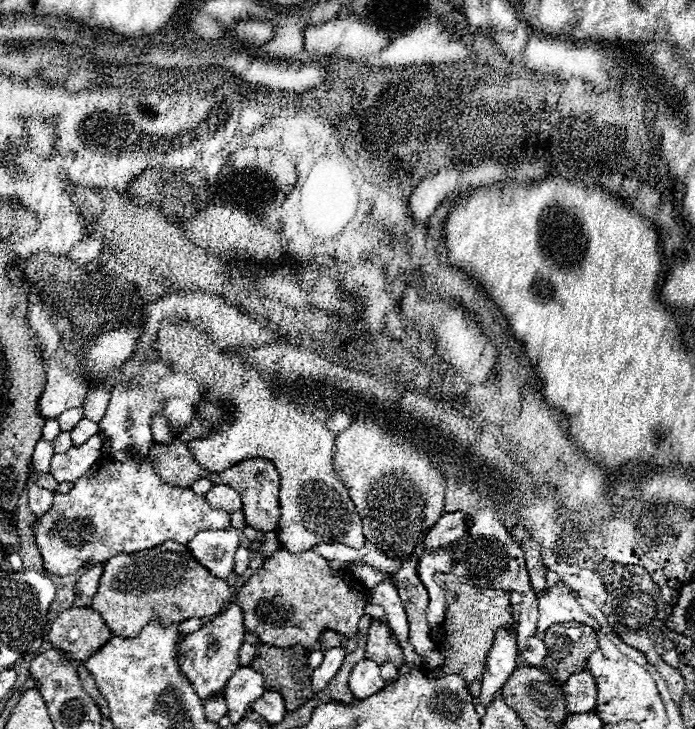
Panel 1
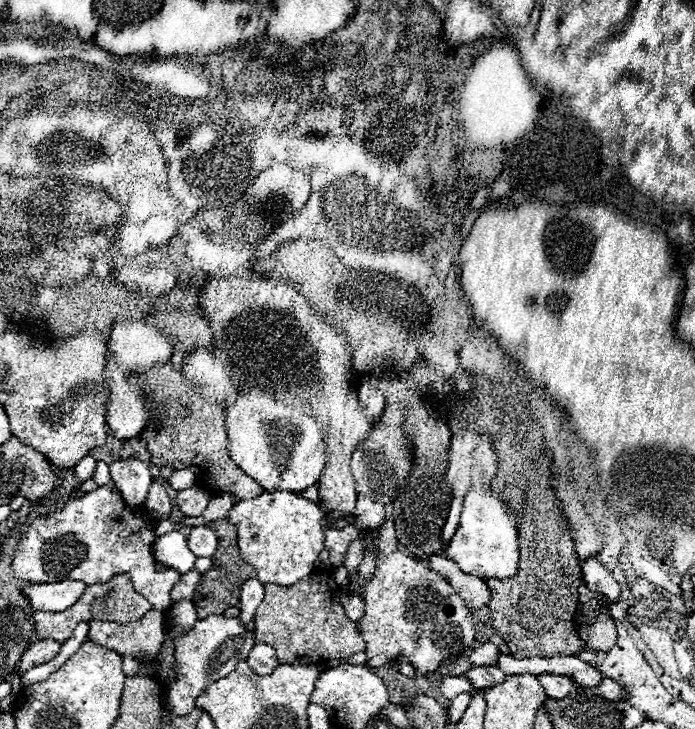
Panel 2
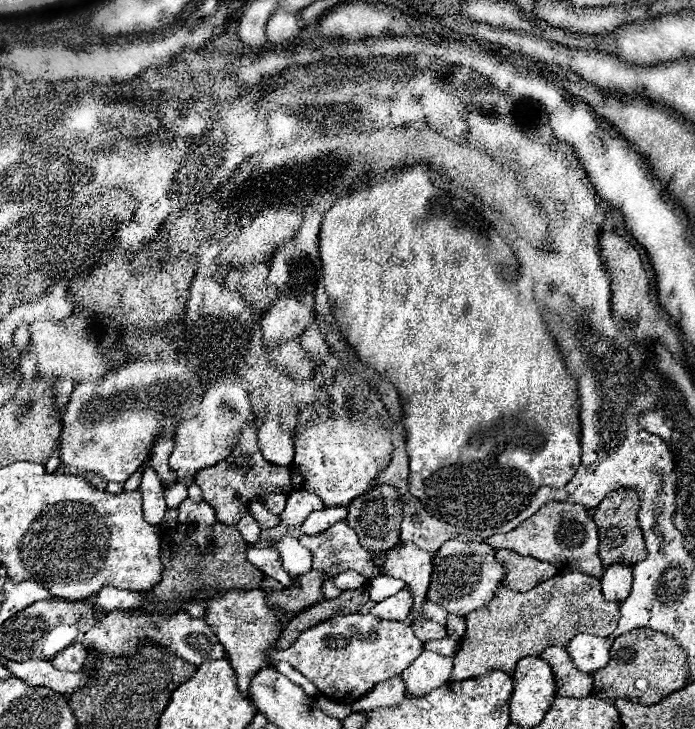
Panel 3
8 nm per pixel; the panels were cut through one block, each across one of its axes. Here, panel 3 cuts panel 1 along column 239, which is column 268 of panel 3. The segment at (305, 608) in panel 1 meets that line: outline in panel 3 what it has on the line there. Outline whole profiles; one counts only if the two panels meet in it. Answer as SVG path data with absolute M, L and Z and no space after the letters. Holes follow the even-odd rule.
M310 570L308 574L298 576L290 588L266 592L266 602L270 608L280 612L298 614L302 608L310 608L310 604L318 604L318 600L322 600L322 584L326 578L326 574Z

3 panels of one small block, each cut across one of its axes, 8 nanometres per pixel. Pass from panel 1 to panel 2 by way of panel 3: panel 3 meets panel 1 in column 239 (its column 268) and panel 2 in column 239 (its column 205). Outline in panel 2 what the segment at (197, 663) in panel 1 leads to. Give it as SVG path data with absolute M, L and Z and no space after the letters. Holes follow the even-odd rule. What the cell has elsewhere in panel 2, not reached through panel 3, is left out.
M250 578L242 584L242 590L240 590L240 620L244 624L250 624L254 614L256 614L256 608L262 604L264 600L264 586L260 580L256 578Z

